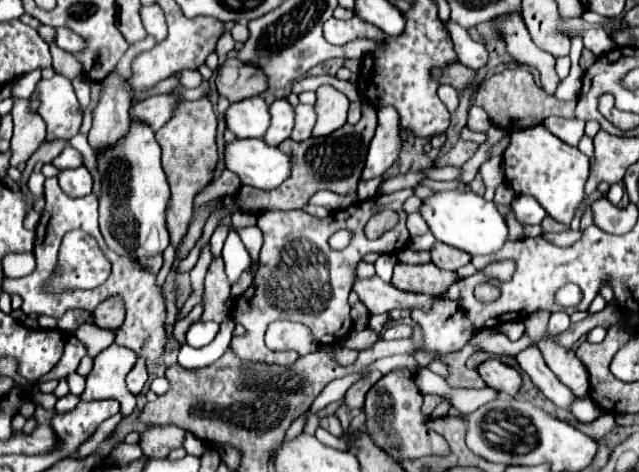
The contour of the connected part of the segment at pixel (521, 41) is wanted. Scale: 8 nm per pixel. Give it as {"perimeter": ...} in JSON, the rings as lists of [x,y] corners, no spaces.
{"perimeter":[[[505,16],[501,20],[495,20],[495,26],[503,32],[507,50],[513,56],[513,60],[537,68],[539,74],[543,76],[543,90],[547,94],[555,94],[557,86],[561,84],[561,80],[555,72],[555,58],[551,54],[539,50],[533,44],[533,40],[523,24],[523,18],[521,16]]]}

